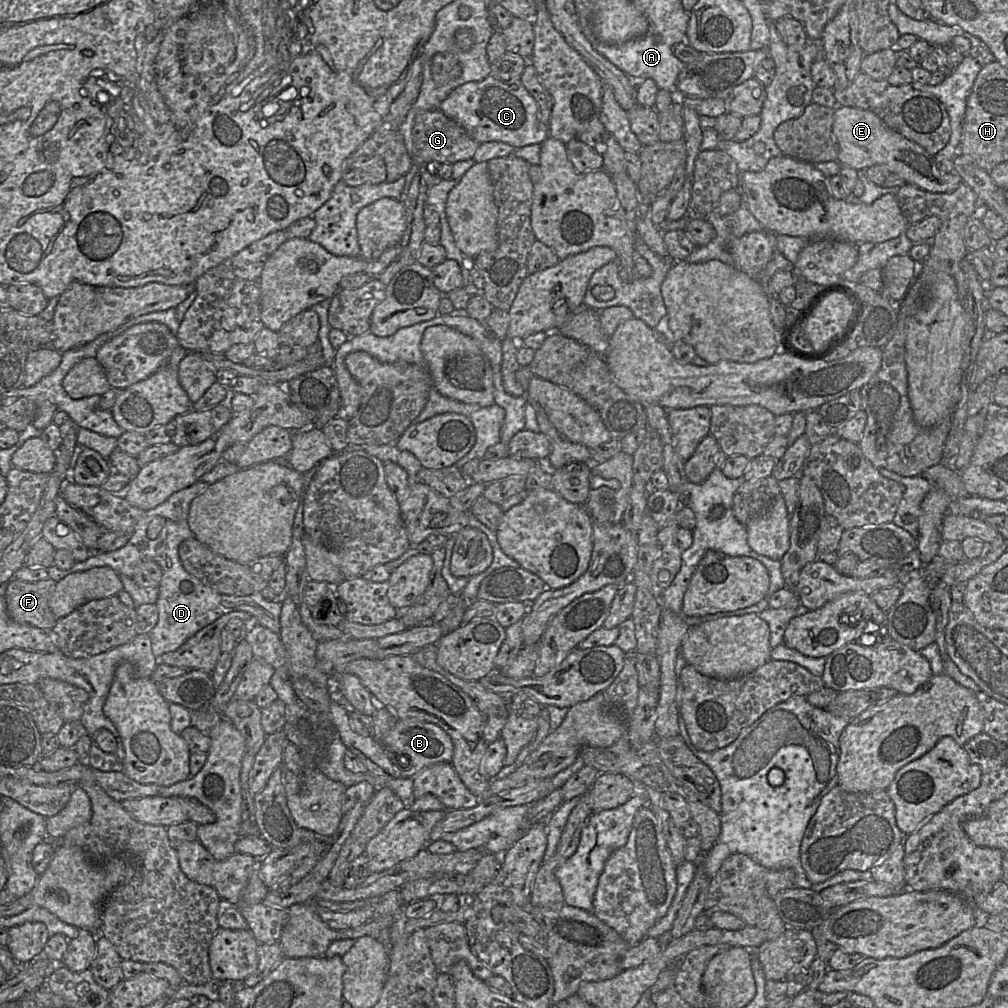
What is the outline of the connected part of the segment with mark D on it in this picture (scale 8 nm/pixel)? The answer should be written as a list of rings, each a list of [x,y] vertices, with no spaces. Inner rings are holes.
[[[197,481],[189,487],[173,493],[163,503],[145,511],[145,514],[135,526],[130,539],[123,547],[111,552],[92,552],[86,560],[76,562],[66,570],[52,565],[47,568],[48,578],[58,582],[71,573],[105,566],[112,568],[118,575],[124,574],[132,578],[135,573],[135,568],[139,563],[147,560],[156,562],[162,571],[159,595],[156,602],[159,618],[157,624],[148,634],[151,640],[152,653],[157,658],[165,653],[175,651],[202,628],[211,624],[222,615],[233,611],[249,613],[253,618],[254,624],[260,624],[280,635],[281,598],[276,601],[267,601],[260,592],[247,596],[226,595],[215,592],[189,574],[181,563],[178,554],[180,543],[186,539],[195,537],[188,525],[190,504],[208,486],[208,483]],[[156,516],[164,517],[166,523],[155,539],[149,539],[147,537],[147,527],[150,521]]]

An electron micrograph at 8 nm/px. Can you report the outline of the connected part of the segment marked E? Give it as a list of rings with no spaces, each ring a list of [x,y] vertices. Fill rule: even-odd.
[[[836,106],[833,114],[832,132],[836,144],[837,161],[840,165],[848,166],[858,171],[876,164],[883,164],[889,168],[891,173],[896,173],[903,178],[907,184],[932,193],[951,193],[962,182],[962,178],[955,172],[941,172],[936,165],[934,156],[930,155],[917,143],[908,140],[891,129],[872,111],[850,106]]]

